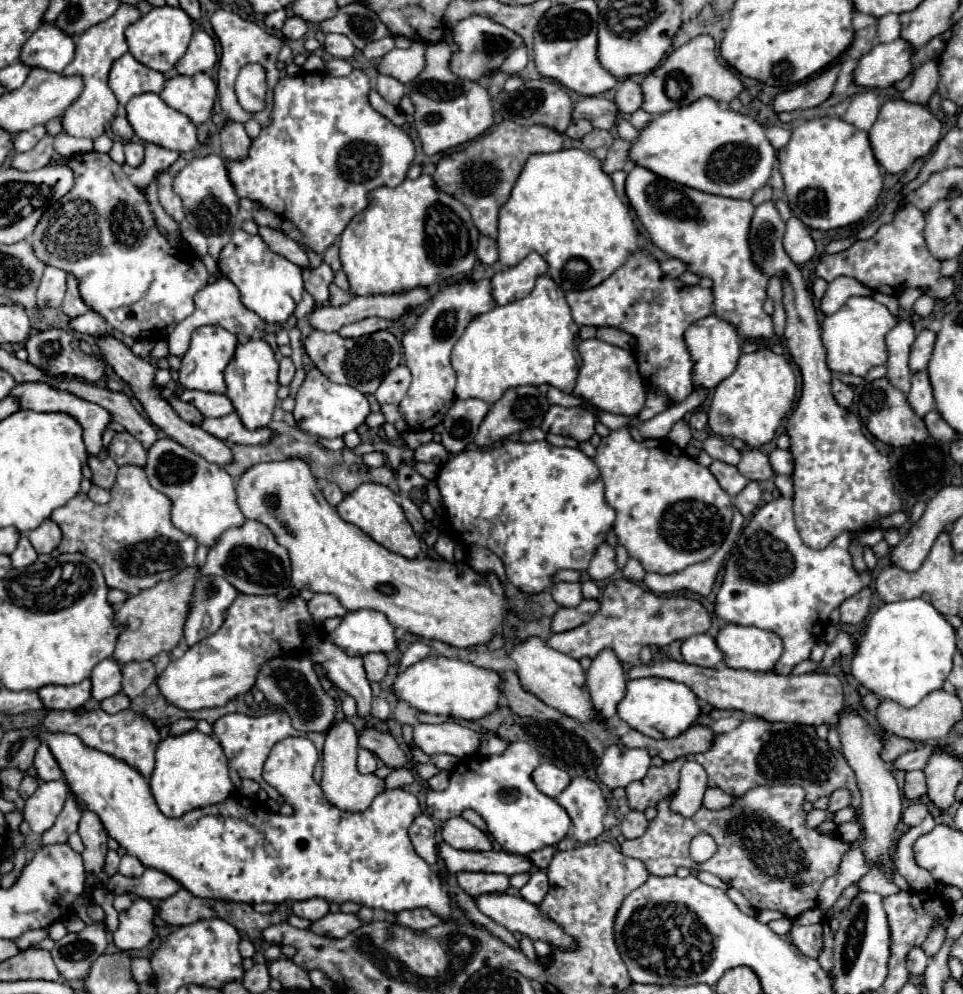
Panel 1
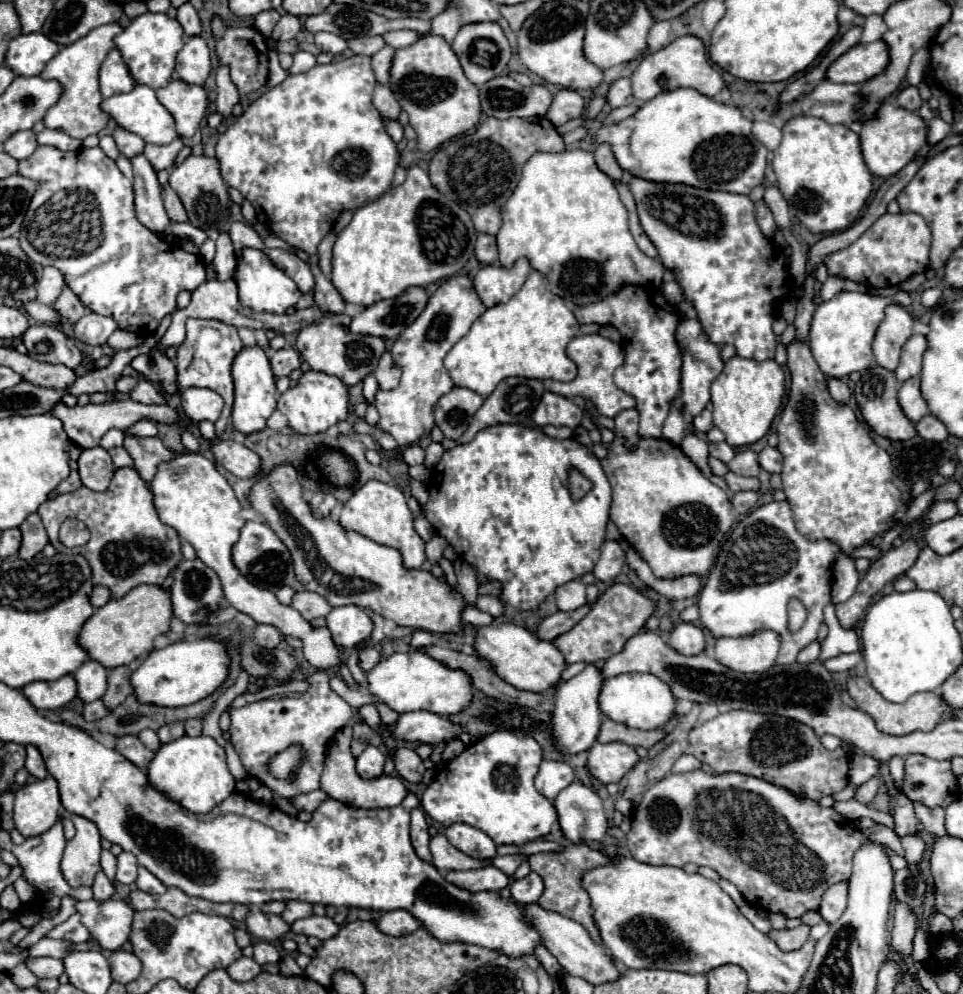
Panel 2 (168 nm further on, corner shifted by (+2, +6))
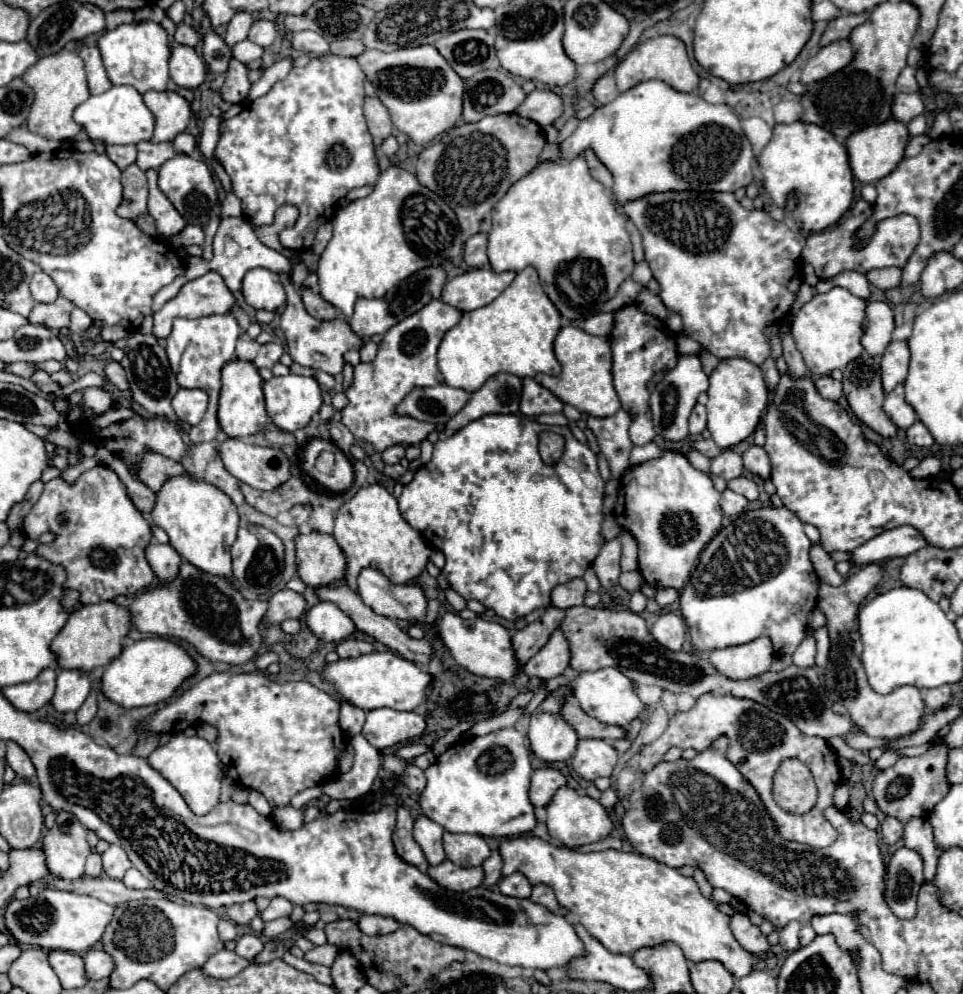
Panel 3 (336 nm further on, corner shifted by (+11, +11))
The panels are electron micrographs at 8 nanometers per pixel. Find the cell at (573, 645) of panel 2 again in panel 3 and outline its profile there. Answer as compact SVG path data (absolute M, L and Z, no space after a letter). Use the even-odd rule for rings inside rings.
M557 629L549 643L533 655L525 667L523 673L529 677L539 677L539 679L551 679L561 675L569 667L569 641L561 629Z

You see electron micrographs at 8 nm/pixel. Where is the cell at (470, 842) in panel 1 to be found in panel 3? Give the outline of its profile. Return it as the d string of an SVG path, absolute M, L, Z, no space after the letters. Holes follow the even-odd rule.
M445 831L443 845L445 845L447 857L455 865L461 865L461 867L481 865L491 855L491 849L485 843L485 839L475 833L449 833L449 831Z

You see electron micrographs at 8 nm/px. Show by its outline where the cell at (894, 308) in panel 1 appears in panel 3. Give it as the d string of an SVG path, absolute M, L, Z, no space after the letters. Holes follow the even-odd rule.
M871 301L867 305L865 335L861 339L865 351L871 357L883 355L885 347L891 343L891 333L895 329L893 309L885 301Z

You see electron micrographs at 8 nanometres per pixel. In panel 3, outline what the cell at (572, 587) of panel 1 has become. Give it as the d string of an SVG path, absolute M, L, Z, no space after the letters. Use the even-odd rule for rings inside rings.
M573 579L573 581L567 581L565 585L557 585L557 589L553 589L553 593L551 593L551 605L559 607L559 609L569 609L575 605L581 605L585 591L587 591L587 587L585 587L583 579Z

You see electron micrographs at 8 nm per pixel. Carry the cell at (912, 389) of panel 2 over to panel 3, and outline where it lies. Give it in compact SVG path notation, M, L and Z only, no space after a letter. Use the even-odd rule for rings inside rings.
M897 385L893 389L893 393L889 393L885 397L885 403L883 403L883 409L885 413L889 415L889 419L901 427L901 429L907 429L909 425L913 425L913 421L917 421L917 413L915 409L905 401L905 389L903 385Z

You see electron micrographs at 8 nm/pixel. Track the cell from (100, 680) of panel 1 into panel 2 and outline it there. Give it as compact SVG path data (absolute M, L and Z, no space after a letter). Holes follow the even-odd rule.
M86 660L72 674L76 680L76 686L78 686L78 698L84 704L102 698L102 694L106 692L106 674L108 674L108 670L94 660Z

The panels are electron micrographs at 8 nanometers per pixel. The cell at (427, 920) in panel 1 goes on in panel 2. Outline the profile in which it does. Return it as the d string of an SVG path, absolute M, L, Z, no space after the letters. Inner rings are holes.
M392 910L392 912L384 912L376 922L376 926L380 932L390 936L406 936L418 930L420 922L406 910Z

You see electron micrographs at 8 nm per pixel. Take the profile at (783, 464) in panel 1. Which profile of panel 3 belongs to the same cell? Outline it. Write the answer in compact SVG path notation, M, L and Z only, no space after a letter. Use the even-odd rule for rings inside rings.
M751 445L751 447L743 453L743 465L745 465L751 473L761 475L763 479L767 479L769 473L771 473L769 455L767 455L765 449L759 447L759 445Z

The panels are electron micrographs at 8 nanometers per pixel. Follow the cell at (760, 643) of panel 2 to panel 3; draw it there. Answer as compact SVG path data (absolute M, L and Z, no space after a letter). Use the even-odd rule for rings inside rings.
M759 637L745 645L713 649L709 661L719 673L731 679L749 679L765 673L773 661L773 643L769 637Z

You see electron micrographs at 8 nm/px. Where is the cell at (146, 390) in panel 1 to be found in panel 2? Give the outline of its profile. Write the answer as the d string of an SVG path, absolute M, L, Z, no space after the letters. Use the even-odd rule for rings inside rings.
M216 440L212 446L212 454L218 464L222 464L238 478L250 480L260 474L260 456L244 444L238 444L234 440Z

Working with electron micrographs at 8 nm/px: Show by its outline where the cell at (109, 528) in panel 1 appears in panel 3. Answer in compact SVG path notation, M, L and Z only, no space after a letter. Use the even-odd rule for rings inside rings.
M97 465L71 485L63 477L57 477L49 483L45 483L45 491L39 497L39 501L31 507L25 521L25 533L29 539L37 541L39 535L53 531L57 533L57 539L49 545L39 545L37 555L49 559L51 563L61 563L67 569L67 583L65 587L77 589L81 593L81 603L101 603L115 599L117 595L135 595L143 591L147 585L153 583L155 575L153 569L145 557L145 549L153 537L151 523L143 517L143 513L133 505L123 481L113 473L113 469L105 465Z

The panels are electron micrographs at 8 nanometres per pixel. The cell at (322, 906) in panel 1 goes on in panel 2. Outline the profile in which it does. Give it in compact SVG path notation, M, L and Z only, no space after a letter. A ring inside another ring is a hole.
M292 900L292 902L286 902L286 908L284 908L284 912L282 912L280 916L282 916L284 922L292 924L294 920L298 920L298 918L306 918L306 916L312 916L312 914L314 914L314 912L312 912L312 904Z

